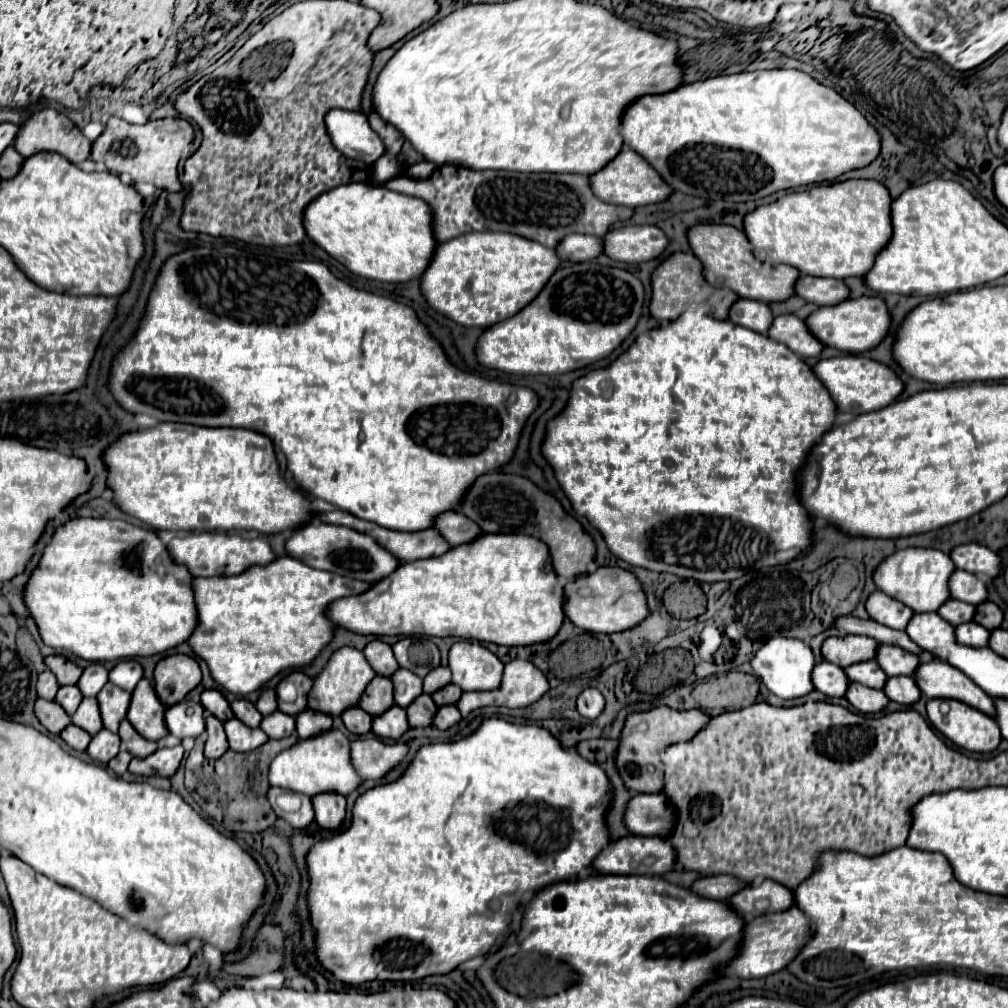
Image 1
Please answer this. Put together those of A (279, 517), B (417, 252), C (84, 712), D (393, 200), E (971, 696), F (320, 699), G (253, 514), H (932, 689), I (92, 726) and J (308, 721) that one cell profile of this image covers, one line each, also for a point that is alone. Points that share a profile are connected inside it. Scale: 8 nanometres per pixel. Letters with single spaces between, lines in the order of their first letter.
A G
B D
C I
E H
F
J

